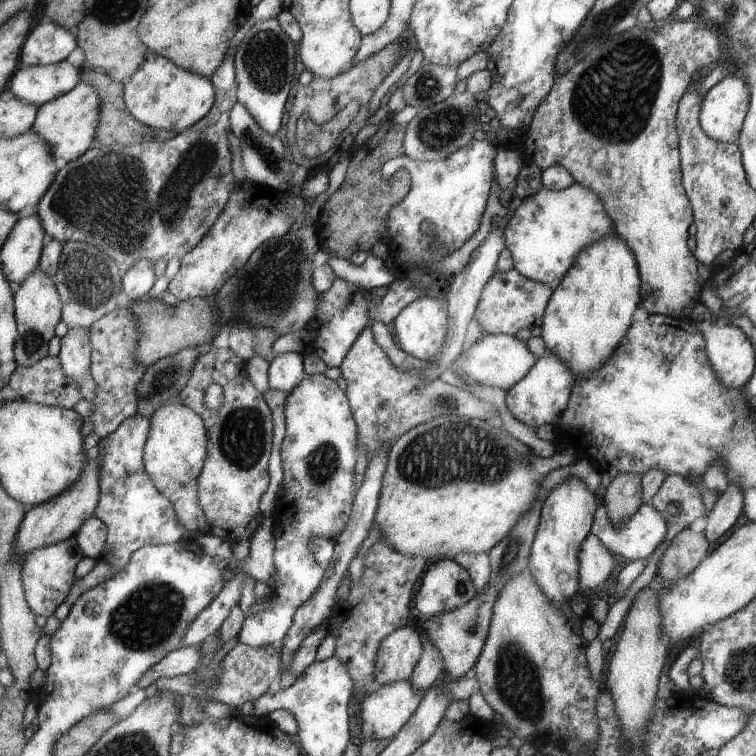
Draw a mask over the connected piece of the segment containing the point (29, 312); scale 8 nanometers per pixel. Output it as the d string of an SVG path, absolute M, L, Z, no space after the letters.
M37 270L29 274L18 286L16 294L17 321L19 338L17 342L17 361L20 366L36 365L49 356L49 342L54 338L54 328L60 322L60 308L63 308L61 295L54 288L54 281Z

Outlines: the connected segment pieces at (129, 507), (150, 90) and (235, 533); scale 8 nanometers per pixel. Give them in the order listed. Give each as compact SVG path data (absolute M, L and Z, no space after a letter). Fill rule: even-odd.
M133 414L122 422L112 434L101 439L97 445L101 494L94 516L105 523L108 530L107 541L100 559L106 559L106 562L115 568L115 574L128 566L130 557L138 549L146 545L165 545L178 542L185 531L185 528L177 521L176 508L170 499L157 489L150 474L144 468L145 446L151 432L152 422L152 415Z
M149 52L140 69L123 83L125 105L143 125L181 133L206 117L216 102L212 79L184 70L170 59Z
M212 347L207 353L202 352L193 364L189 381L178 395L184 406L190 407L201 415L208 430L209 456L197 478L198 502L201 503L205 517L209 521L208 532L229 543L241 540L250 541L265 515L259 509L259 504L269 485L268 465L273 449L274 424L269 403L265 401L264 394L258 390L258 386L251 381L246 370L246 360L230 347L221 349ZM204 380L212 380L222 387L224 400L219 409L210 410L203 404Z

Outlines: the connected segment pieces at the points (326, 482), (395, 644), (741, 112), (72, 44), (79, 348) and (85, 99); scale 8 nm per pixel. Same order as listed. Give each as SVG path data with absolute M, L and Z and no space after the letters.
M315 374L306 375L304 379L301 380L301 384L298 385L292 392L286 395L287 401L285 404L284 414L285 414L285 437L281 446L281 455L283 460L283 493L280 498L278 498L275 512L272 512L274 516L274 536L275 536L275 551L273 554L273 560L275 562L276 570L278 571L280 581L278 582L278 587L272 589L271 595L268 601L272 602L270 608L258 613L258 616L251 615L245 617L243 620L243 625L241 626L241 632L238 633L238 640L240 643L250 645L251 647L260 647L264 645L271 645L275 640L282 641L286 637L286 633L289 632L290 625L293 624L293 618L296 616L296 612L317 592L318 588L321 586L322 580L324 580L324 569L321 566L318 556L314 554L309 548L309 540L312 537L324 537L330 540L335 540L335 538L342 532L346 524L349 522L350 516L352 516L352 498L354 498L354 466L356 466L356 425L354 424L352 406L350 406L349 398L347 394L338 387L335 380L329 379L325 375Z
M402 627L385 638L377 652L375 682L378 687L408 681L423 656L420 636Z
M734 74L726 75L717 85L705 95L705 100L700 102L700 122L702 130L711 139L723 143L734 144L741 136L741 128L750 110L751 90L742 77Z
M40 22L26 38L21 61L26 67L56 64L76 48L76 38L57 23Z
M76 327L61 338L59 352L63 371L74 377L80 385L81 395L86 400L92 400L96 394L96 381L90 370L93 347L89 328Z
M86 82L78 83L76 89L72 89L53 101L45 102L38 108L39 113L32 130L42 135L51 144L55 159L62 158L68 163L76 161L78 157L88 152L88 148L92 149L94 136L98 134L96 128L98 128L98 112L101 112L101 102L102 98L94 85Z

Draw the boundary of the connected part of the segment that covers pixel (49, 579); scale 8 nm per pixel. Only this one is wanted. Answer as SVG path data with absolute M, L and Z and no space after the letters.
M70 537L65 541L33 550L25 558L21 568L21 581L25 599L35 616L42 615L46 618L52 616L54 610L66 600L68 592L71 592L72 582L74 582L74 568L84 558L84 555L76 539Z

